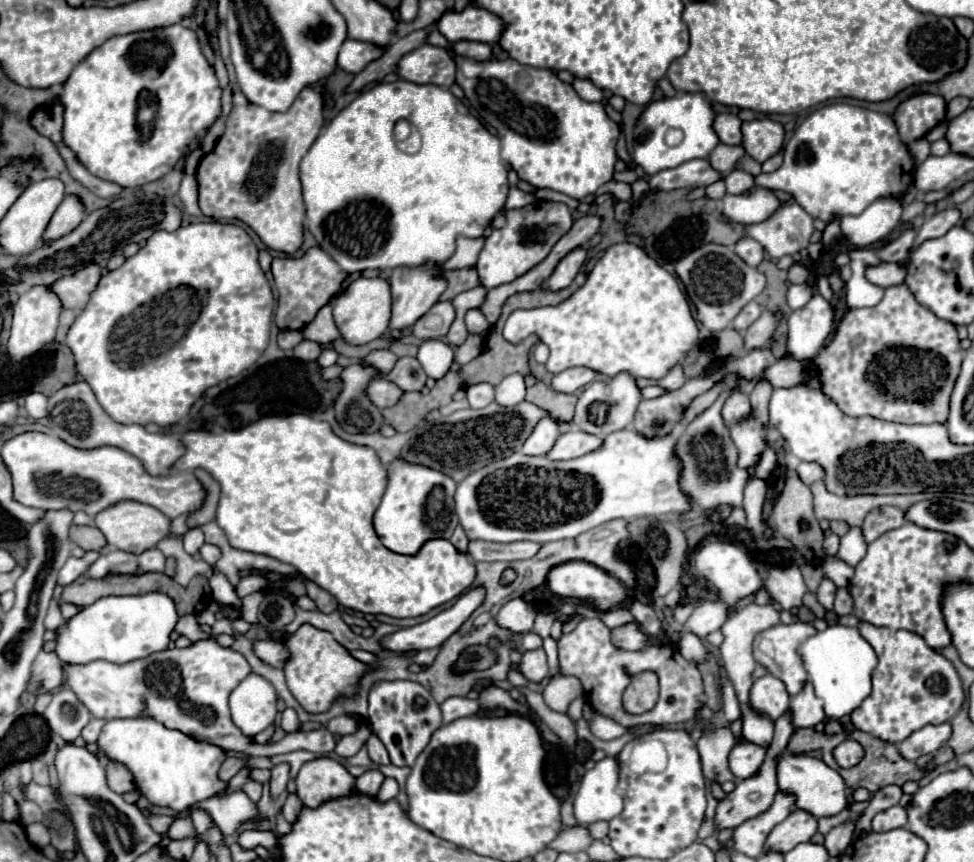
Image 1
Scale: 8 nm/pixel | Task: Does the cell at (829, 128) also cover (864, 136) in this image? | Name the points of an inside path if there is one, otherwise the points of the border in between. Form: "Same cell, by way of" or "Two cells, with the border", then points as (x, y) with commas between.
Same cell, by way of (847, 131)

